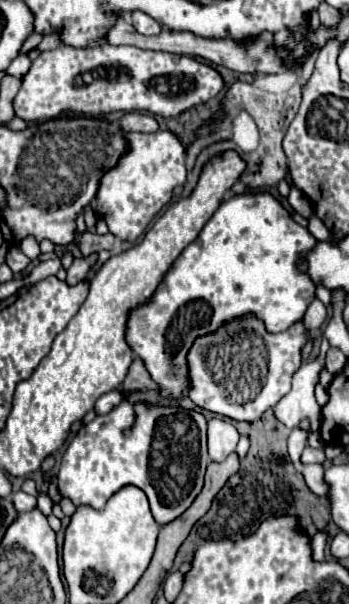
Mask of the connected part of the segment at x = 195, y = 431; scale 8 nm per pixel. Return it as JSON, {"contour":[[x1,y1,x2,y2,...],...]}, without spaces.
{"contour":[[122,401,110,413,98,415,94,421,84,425,70,441,60,463,58,487,60,495,70,499,76,507,88,505,92,509,102,509,118,489,134,485,146,493,154,521,158,525,168,525,178,519,202,491,208,463,206,419,200,413,182,407,148,407,142,403,130,405,128,401]]}

